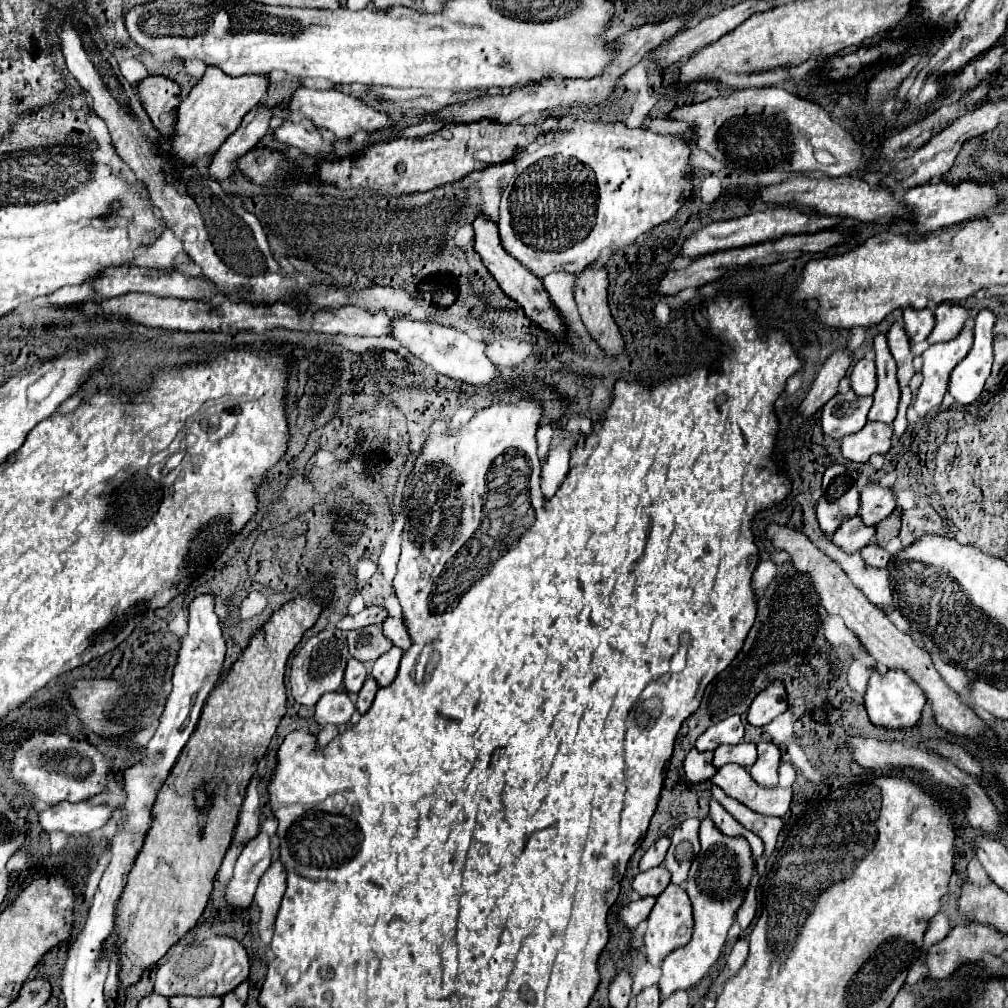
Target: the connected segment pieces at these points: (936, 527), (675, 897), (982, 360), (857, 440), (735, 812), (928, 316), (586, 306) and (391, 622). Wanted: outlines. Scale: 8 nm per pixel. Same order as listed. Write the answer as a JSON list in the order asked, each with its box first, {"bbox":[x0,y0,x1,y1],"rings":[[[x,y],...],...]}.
[{"bbox":[898,506,946,546],"rings":[[[914,506],[910,510],[902,510],[902,528],[900,528],[898,538],[902,540],[904,546],[908,546],[924,532],[942,534],[944,526],[946,524],[942,522],[942,518],[936,514],[932,506],[926,506],[926,508]]]},{"bbox":[646,884,692,966],"rings":[[[668,884],[666,890],[656,898],[656,904],[648,916],[648,930],[646,930],[646,956],[652,966],[660,966],[666,958],[666,954],[674,952],[676,948],[682,948],[686,942],[690,942],[692,934],[692,906],[688,900],[688,894],[682,886]]]},{"bbox":[948,310,994,404],"rings":[[[980,310],[974,318],[974,346],[970,354],[954,368],[950,374],[948,394],[958,404],[974,402],[992,368],[992,326],[994,314],[990,310]]]},{"bbox":[842,422,892,464],"rings":[[[868,422],[860,432],[842,438],[842,456],[864,464],[872,454],[886,454],[890,450],[892,426],[882,422]]]},{"bbox":[712,786,784,856],"rings":[[[712,786],[712,796],[740,822],[744,824],[748,830],[752,830],[754,834],[758,834],[764,840],[766,846],[766,856],[770,856],[774,852],[778,834],[784,826],[782,818],[774,818],[774,816],[762,816],[754,810],[750,810],[748,806],[742,806],[740,802],[734,802],[734,798],[726,798],[726,792],[720,786]]]},{"bbox":[904,308,934,344],"rings":[[[904,308],[904,330],[910,338],[910,344],[922,342],[934,328],[934,314],[930,308]]]},{"bbox":[574,268,626,356],"rings":[[[604,268],[584,270],[578,276],[574,296],[580,310],[580,318],[588,328],[590,336],[606,354],[618,356],[626,354],[626,346],[616,322],[612,320],[606,290],[608,290],[608,278]]]},{"bbox":[382,616,412,650],"rings":[[[396,616],[396,618],[386,618],[384,626],[382,626],[384,634],[394,642],[394,646],[402,648],[402,650],[408,650],[412,640],[408,636],[408,630],[406,630],[406,624],[404,624],[404,618],[402,616]]]}]

